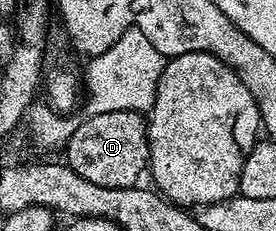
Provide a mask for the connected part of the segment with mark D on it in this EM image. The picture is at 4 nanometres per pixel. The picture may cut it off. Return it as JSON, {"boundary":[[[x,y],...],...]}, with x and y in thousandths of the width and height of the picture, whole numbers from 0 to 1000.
{"boundary":[[[384,481],[384,498],[341,498],[293,519],[239,619],[239,706],[297,775],[355,792],[355,810],[482,810],[507,762],[525,762],[536,714],[536,528],[525,494],[486,481]]]}

